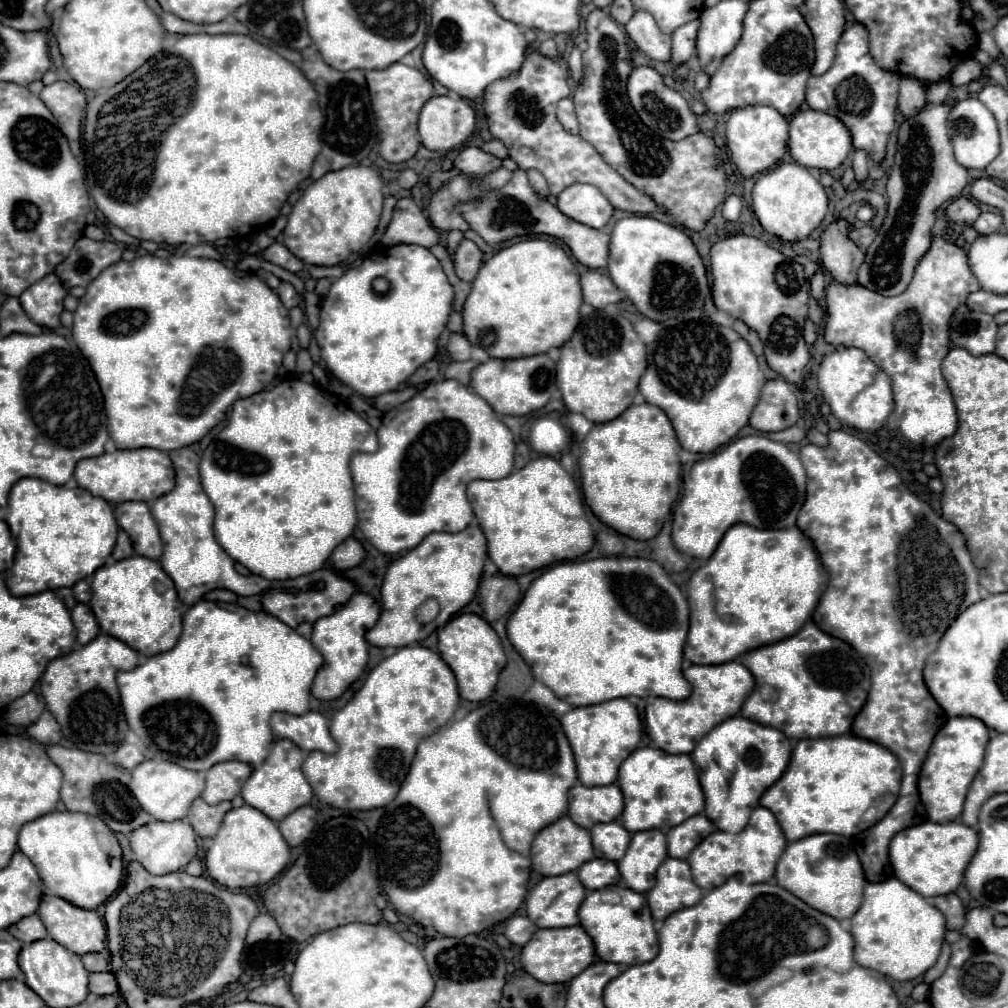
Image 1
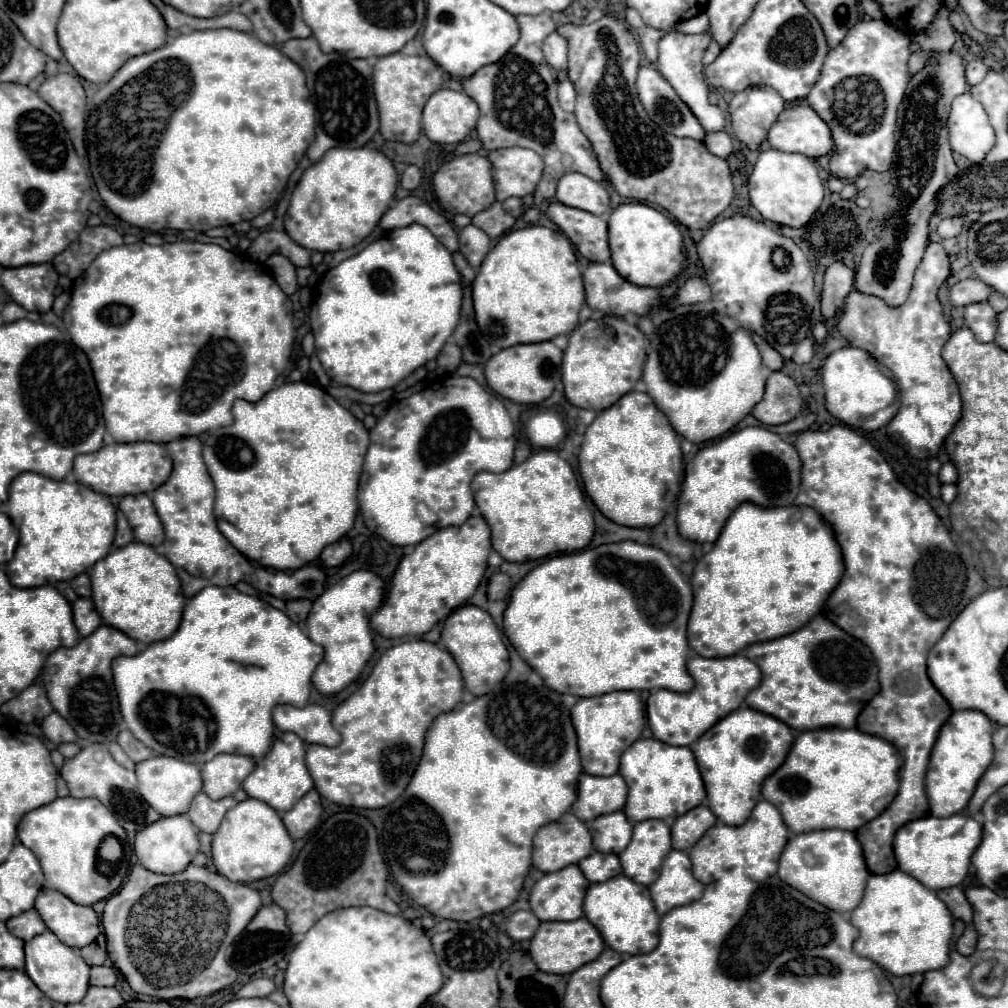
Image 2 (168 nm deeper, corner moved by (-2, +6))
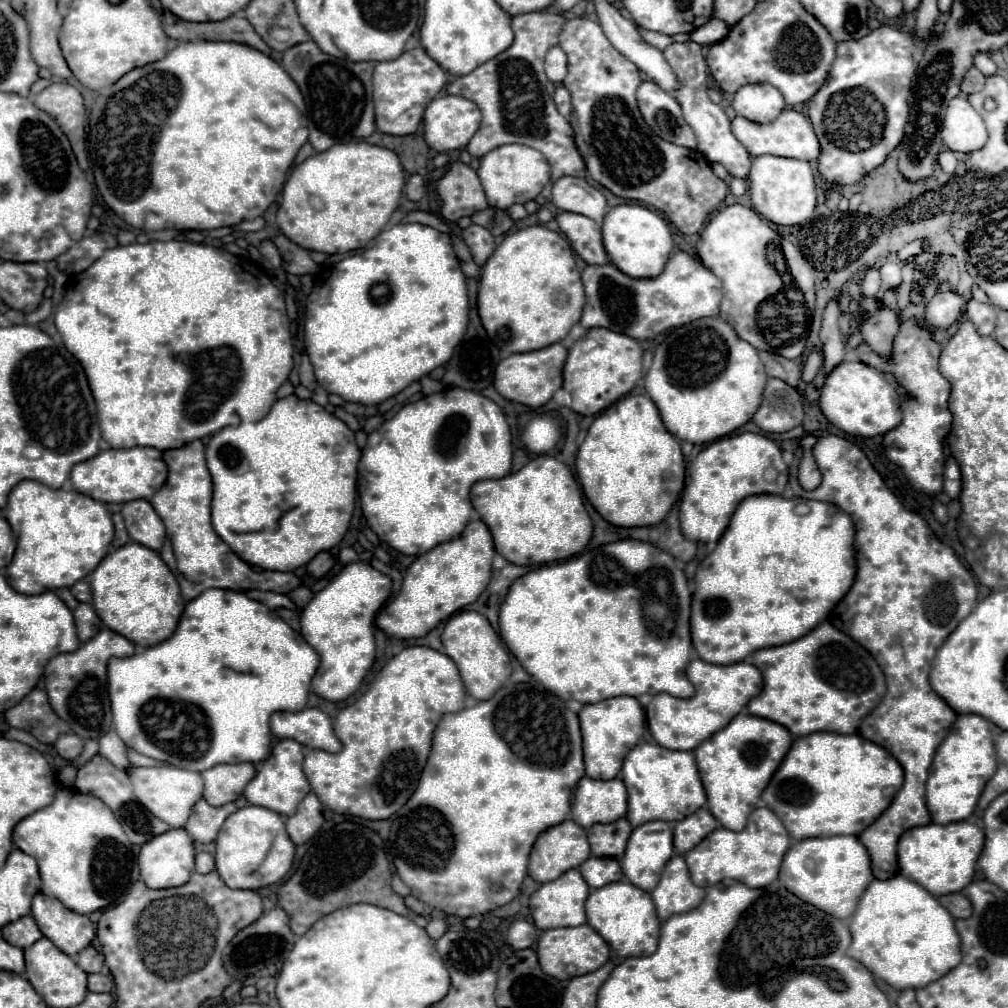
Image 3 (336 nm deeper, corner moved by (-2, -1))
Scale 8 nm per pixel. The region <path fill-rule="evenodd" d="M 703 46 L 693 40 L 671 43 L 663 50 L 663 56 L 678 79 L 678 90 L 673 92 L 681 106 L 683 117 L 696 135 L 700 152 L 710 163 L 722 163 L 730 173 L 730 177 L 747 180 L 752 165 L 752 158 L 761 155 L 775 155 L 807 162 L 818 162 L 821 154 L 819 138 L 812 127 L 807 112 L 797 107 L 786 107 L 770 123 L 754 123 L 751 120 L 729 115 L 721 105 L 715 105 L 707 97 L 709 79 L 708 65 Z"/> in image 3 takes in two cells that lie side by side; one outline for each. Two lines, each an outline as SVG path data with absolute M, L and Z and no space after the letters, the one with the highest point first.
M686 40L685 42L671 43L669 47L663 50L663 56L665 56L665 60L679 83L678 90L673 92L673 97L679 102L684 119L696 135L698 141L696 151L704 155L710 163L722 163L730 173L730 177L735 176L735 178L747 180L752 165L752 156L735 135L732 135L731 115L727 117L723 107L715 105L707 97L707 83L711 85L712 81L709 79L708 65L703 48L693 40Z
M786 107L780 112L770 123L754 123L751 120L744 119L733 115L731 117L732 135L744 145L747 152L752 158L760 157L761 155L775 155L777 157L785 157L791 159L799 159L807 162L818 162L819 154L821 154L821 146L819 138L812 127L811 119L807 112L797 107Z

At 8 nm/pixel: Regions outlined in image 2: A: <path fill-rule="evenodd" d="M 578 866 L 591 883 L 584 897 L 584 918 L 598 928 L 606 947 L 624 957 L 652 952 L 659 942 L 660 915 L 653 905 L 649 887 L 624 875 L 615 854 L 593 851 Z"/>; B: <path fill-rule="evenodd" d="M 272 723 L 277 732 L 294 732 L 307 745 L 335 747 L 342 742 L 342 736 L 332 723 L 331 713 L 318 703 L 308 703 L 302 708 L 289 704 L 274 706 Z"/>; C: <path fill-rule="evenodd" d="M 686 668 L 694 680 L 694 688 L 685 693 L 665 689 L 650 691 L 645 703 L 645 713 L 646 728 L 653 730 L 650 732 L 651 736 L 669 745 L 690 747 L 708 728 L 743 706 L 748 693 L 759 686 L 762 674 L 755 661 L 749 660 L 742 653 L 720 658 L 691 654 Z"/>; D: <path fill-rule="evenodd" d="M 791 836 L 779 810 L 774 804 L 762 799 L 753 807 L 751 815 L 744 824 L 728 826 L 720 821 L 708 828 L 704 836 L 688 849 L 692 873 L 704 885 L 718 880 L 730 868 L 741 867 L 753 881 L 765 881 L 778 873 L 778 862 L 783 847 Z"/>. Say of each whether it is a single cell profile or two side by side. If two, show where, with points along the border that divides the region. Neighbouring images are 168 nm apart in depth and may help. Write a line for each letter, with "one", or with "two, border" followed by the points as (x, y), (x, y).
A: two, border (622, 873), (606, 880), (591, 884)
B: one
C: one
D: one

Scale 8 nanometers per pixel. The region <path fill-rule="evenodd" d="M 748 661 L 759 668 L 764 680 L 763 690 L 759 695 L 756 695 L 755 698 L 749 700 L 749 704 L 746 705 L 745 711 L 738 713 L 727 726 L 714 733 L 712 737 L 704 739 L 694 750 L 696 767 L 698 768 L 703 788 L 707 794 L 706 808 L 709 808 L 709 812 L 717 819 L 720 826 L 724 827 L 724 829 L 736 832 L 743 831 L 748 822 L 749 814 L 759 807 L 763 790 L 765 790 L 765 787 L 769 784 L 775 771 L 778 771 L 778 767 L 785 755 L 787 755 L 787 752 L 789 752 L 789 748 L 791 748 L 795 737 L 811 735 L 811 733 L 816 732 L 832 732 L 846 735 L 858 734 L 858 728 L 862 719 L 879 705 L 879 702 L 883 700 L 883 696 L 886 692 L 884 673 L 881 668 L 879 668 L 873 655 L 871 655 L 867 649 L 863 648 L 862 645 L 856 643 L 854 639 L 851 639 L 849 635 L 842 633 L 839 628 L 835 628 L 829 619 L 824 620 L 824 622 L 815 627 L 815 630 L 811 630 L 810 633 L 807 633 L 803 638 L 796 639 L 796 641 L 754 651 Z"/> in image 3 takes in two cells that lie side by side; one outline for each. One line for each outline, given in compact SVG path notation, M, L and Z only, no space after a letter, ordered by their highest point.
M829 619L796 641L754 651L748 661L759 668L764 686L759 695L749 700L745 711L783 725L794 737L816 732L858 734L862 719L879 705L886 692L884 673L873 655L849 635L835 628Z
M742 711L695 748L696 767L707 794L706 808L720 826L731 831L743 831L749 814L759 807L763 790L778 771L794 740L795 737L783 725Z

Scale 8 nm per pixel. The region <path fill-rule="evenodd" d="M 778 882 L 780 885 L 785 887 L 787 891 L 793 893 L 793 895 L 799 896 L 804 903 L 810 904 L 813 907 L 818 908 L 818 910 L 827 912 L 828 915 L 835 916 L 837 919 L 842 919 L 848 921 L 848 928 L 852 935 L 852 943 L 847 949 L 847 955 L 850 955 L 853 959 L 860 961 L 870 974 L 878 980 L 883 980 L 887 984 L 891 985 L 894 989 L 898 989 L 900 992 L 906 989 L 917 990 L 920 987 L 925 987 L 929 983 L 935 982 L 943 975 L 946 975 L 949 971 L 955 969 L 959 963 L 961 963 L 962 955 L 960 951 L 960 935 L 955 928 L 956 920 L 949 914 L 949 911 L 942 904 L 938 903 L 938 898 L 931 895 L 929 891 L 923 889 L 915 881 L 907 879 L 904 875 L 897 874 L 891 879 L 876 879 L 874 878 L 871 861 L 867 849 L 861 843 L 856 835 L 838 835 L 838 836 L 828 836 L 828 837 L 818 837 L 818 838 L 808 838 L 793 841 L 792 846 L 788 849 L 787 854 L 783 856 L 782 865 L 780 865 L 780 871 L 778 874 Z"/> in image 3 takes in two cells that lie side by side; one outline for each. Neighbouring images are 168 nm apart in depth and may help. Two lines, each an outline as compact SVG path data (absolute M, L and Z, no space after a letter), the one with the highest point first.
M838 835L793 841L783 856L778 882L804 903L827 912L837 919L849 921L855 914L860 896L873 881L867 849L856 835Z
M897 874L885 880L874 878L860 896L855 914L849 918L852 943L846 953L867 967L874 978L885 981L894 989L900 992L906 989L917 990L935 982L961 963L961 938L955 922L949 911L938 903L936 896L904 875Z

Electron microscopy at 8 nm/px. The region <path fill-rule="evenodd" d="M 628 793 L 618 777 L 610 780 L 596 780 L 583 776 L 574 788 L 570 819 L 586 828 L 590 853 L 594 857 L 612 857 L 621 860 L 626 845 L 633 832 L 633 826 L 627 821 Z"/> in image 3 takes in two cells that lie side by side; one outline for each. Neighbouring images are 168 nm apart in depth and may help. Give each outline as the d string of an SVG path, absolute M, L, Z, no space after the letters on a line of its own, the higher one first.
M583 776L574 788L570 819L588 829L595 824L614 823L617 819L626 818L627 810L628 793L622 778L596 780Z
M627 818L617 819L614 823L591 826L586 830L590 853L594 857L621 860L633 828Z

